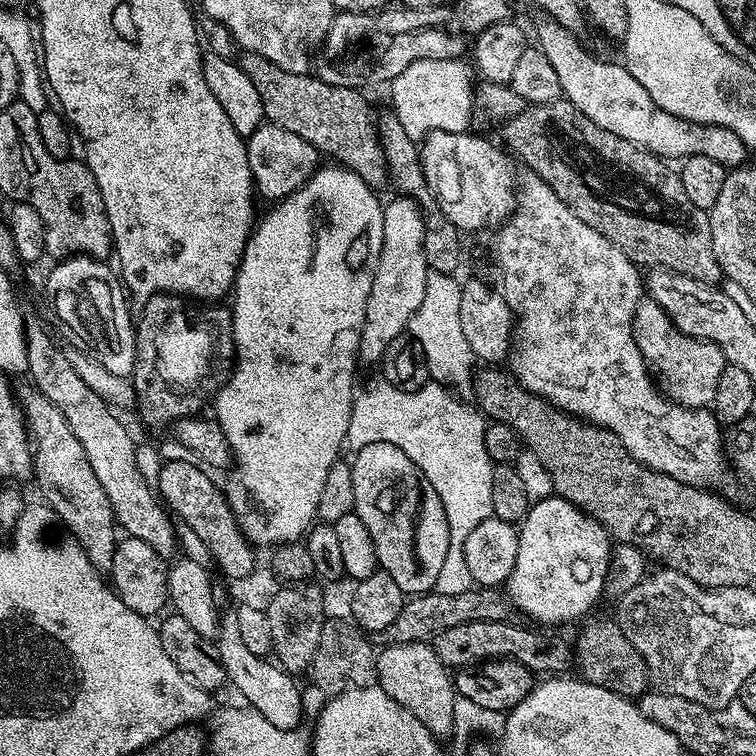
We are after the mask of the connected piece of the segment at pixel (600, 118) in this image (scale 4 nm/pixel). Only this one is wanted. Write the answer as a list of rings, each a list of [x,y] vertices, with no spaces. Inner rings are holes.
[[[544,18],[541,21],[541,24],[536,28],[537,41],[535,40],[535,43],[540,52],[546,54],[550,66],[554,66],[554,74],[558,74],[563,99],[569,100],[575,108],[582,110],[582,114],[586,114],[586,118],[590,118],[590,122],[602,126],[602,130],[610,130],[610,134],[618,134],[618,138],[626,138],[626,142],[646,148],[655,156],[667,158],[672,162],[683,161],[689,156],[705,156],[714,158],[714,162],[731,170],[741,167],[749,159],[749,149],[744,147],[742,138],[738,138],[738,134],[733,128],[723,128],[717,124],[695,124],[662,110],[653,102],[650,94],[646,94],[646,88],[642,86],[642,82],[638,82],[638,78],[634,78],[634,74],[630,74],[623,63],[611,64],[608,60],[599,60],[598,57],[591,56],[572,37],[575,35],[571,29],[563,28],[557,20]]]

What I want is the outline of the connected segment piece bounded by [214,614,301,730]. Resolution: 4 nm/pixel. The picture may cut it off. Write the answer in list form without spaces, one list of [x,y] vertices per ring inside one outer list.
[[[234,614],[221,619],[220,631],[214,640],[214,652],[224,668],[227,683],[233,684],[244,695],[245,705],[258,710],[258,714],[262,714],[266,722],[278,726],[278,730],[296,730],[301,727],[300,688],[292,681],[295,679],[271,659],[250,654],[246,642],[242,642],[242,634],[238,634],[238,618]]]

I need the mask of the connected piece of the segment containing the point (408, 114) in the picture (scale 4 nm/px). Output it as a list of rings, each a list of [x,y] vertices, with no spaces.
[[[426,58],[416,60],[398,78],[390,82],[392,88],[391,111],[398,114],[398,122],[414,138],[423,138],[429,132],[444,130],[446,132],[462,132],[474,120],[472,111],[472,94],[474,79],[468,74],[463,59],[443,60],[442,58]]]

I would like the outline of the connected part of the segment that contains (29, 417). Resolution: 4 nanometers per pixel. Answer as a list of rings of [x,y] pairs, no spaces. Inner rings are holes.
[[[28,386],[24,394],[21,393],[20,401],[30,440],[34,445],[34,484],[40,487],[44,495],[41,496],[43,503],[56,513],[57,521],[79,542],[97,572],[107,573],[114,562],[118,527],[110,498],[106,498],[101,483],[95,478],[90,458],[86,458],[86,450],[82,450],[82,442],[78,442],[78,438],[74,438],[74,430],[66,426],[62,410],[58,410],[58,406],[54,406],[54,402],[36,391],[35,387]]]

